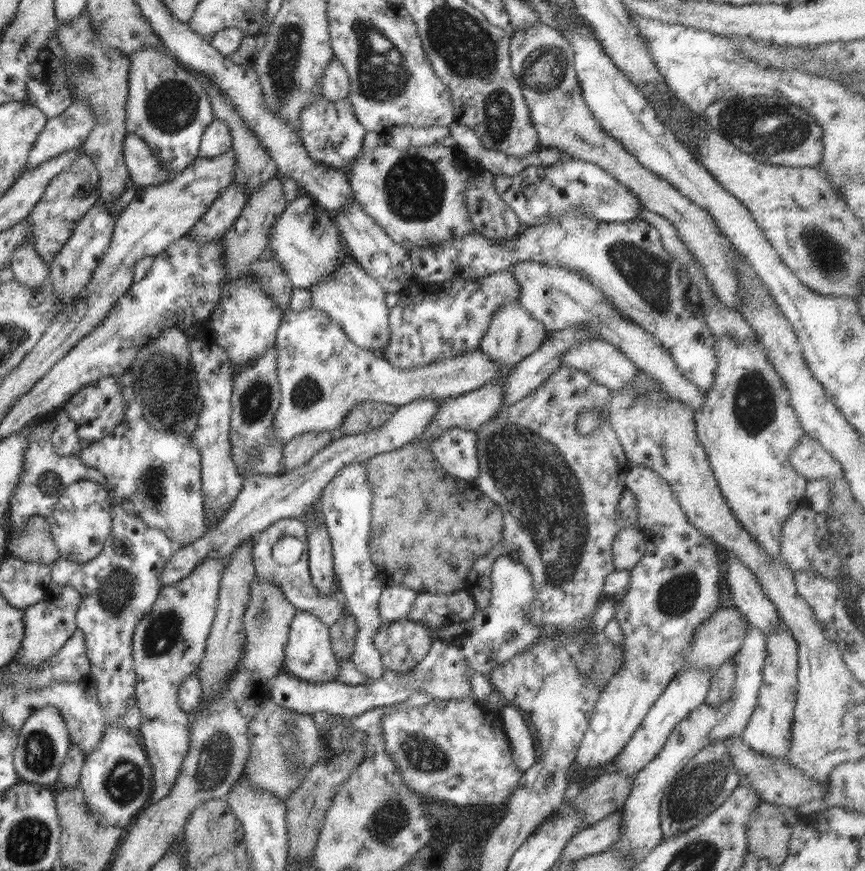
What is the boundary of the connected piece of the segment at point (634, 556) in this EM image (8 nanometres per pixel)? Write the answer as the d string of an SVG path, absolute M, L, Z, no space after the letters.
M634 527L619 528L611 543L616 571L632 570L645 553L643 534Z

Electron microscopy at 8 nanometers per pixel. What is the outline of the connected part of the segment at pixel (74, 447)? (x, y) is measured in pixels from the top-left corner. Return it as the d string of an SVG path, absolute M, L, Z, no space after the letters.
M62 407L52 409L50 417L56 421L52 437L50 437L53 452L58 453L59 456L78 457L85 443L78 437L76 422Z

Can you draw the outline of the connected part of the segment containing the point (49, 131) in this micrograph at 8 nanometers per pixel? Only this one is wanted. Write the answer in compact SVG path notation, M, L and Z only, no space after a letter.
M75 102L65 113L49 118L32 145L25 170L36 168L63 152L80 149L95 124L95 115L84 102Z

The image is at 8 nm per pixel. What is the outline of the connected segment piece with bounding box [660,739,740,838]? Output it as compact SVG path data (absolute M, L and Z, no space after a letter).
M723 739L699 750L676 775L668 788L664 789L660 805L663 838L670 838L679 832L694 828L705 816L716 810L739 785L738 771Z

